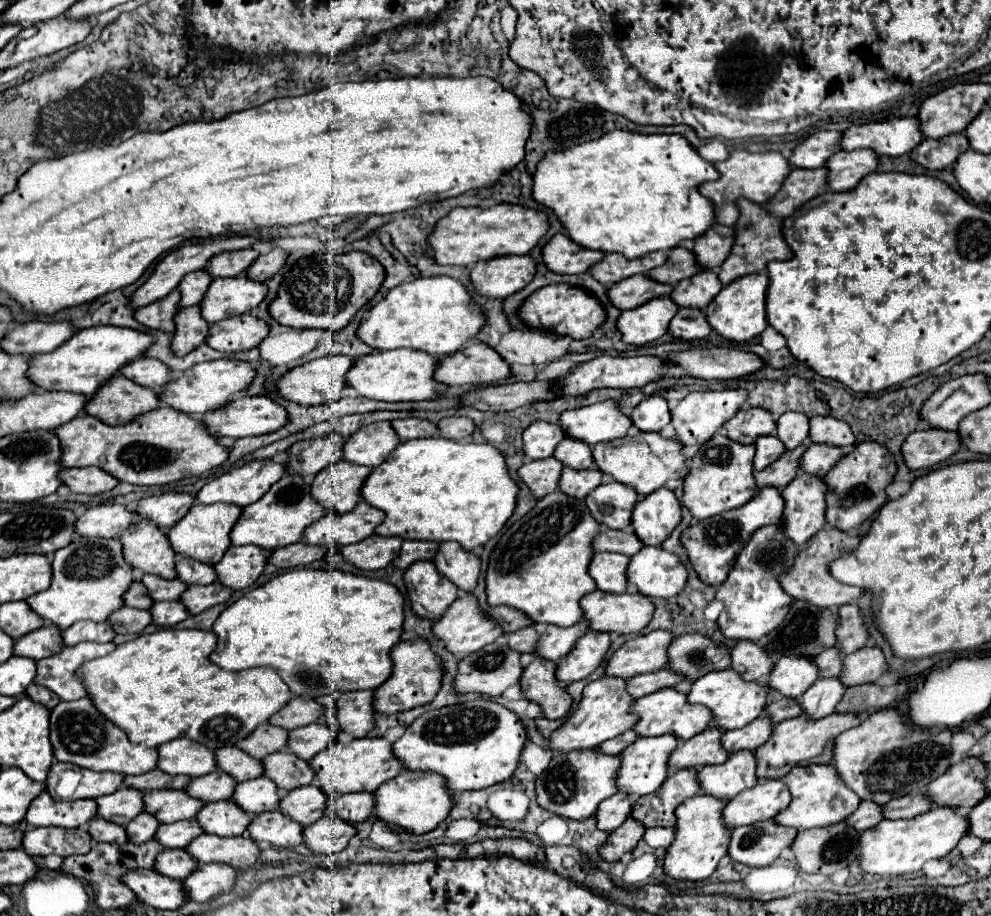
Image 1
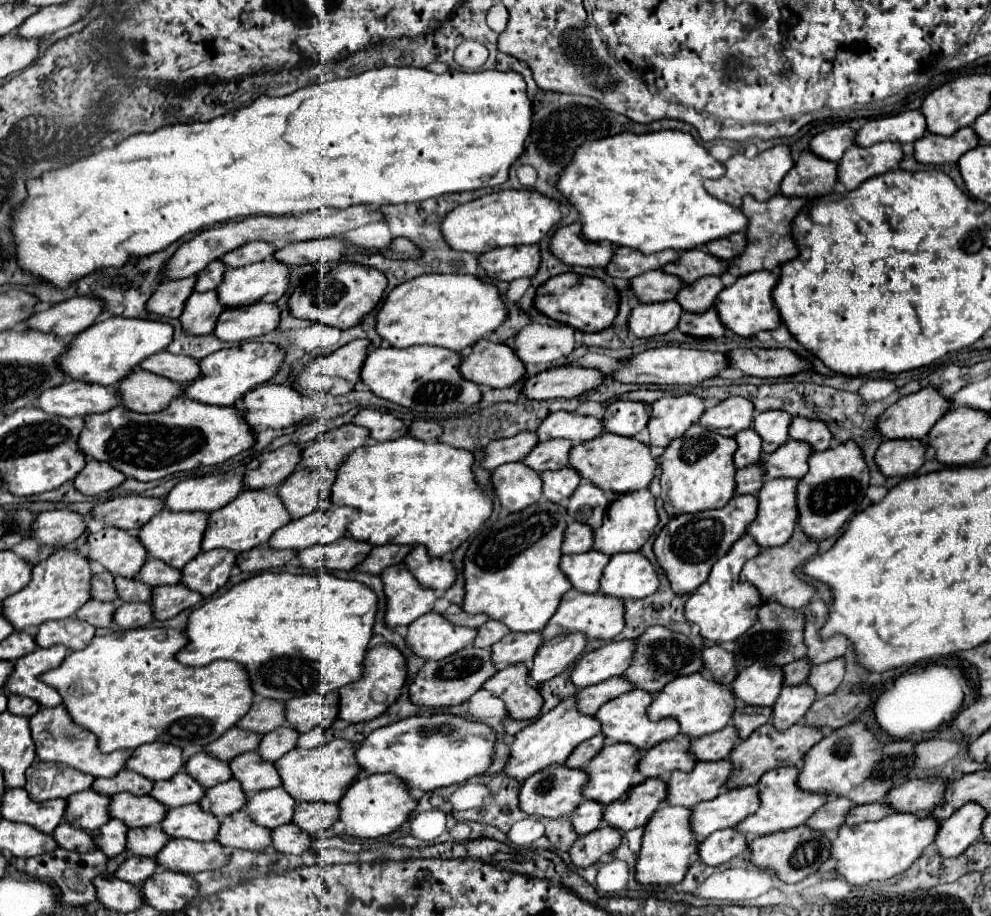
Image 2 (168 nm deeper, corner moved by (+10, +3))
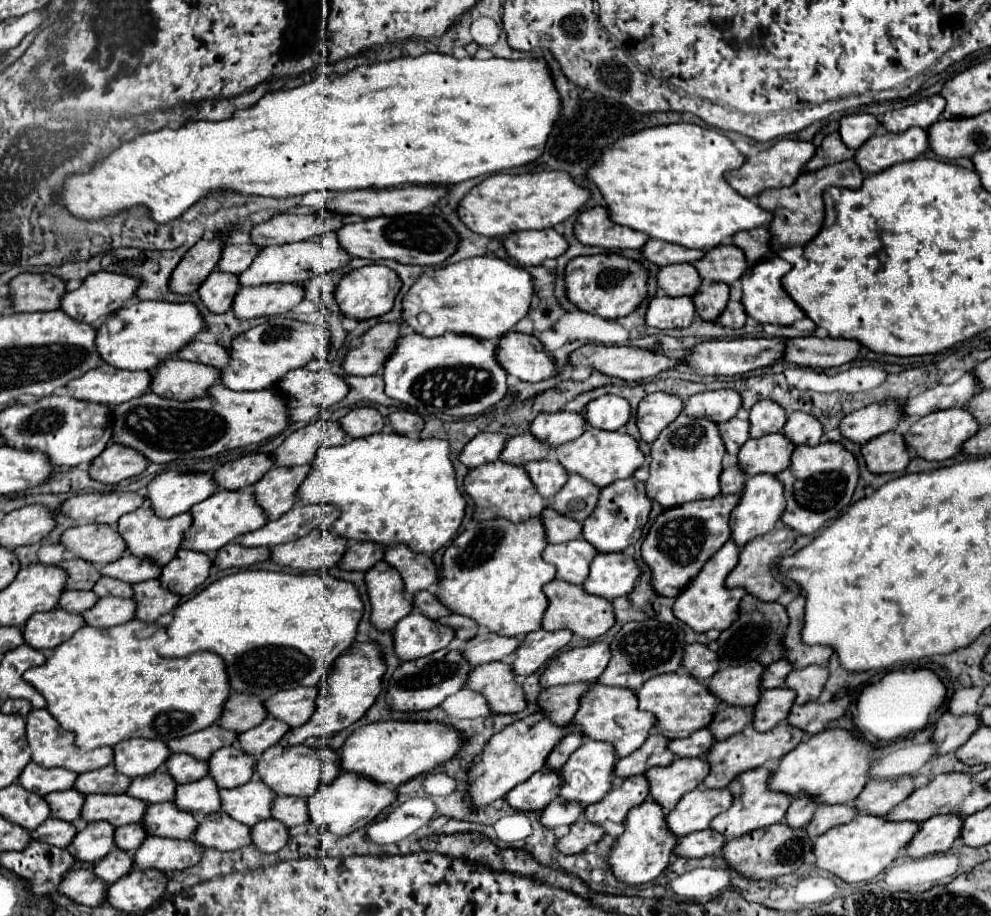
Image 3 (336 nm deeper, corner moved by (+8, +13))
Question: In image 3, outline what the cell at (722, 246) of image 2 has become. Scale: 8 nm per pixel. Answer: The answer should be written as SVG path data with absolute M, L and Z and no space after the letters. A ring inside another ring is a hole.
M758 227L758 229L748 229L748 231L738 231L732 237L732 243L736 247L740 247L746 255L746 259L750 263L756 263L760 257L764 257L766 253L770 253L770 235L766 235L766 227Z

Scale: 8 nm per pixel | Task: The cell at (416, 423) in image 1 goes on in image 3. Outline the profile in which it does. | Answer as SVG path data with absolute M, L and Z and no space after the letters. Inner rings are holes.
M356 407L342 419L342 427L352 439L380 433L386 423L388 419L374 407Z

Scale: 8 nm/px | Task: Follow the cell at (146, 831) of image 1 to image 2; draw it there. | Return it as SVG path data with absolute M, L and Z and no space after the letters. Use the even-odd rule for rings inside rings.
M112 819L106 825L102 825L100 829L96 829L96 833L90 833L90 835L94 839L96 849L104 851L104 855L108 859L114 859L126 849L126 831L128 831L128 827L122 821Z

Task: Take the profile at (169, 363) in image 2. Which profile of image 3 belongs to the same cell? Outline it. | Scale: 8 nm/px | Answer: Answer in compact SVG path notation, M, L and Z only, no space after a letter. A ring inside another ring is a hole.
M192 341L188 347L182 347L178 355L174 357L186 359L186 361L198 361L204 365L212 365L216 369L222 369L228 363L226 349L222 349L220 345L210 345L210 343L200 343L200 341Z

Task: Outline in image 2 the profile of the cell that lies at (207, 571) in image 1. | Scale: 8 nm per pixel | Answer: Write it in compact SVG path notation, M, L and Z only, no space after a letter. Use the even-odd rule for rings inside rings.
M148 559L144 563L144 567L140 569L140 573L136 573L136 577L132 579L138 579L140 583L146 583L150 587L156 587L156 585L176 585L180 583L180 571L168 567L164 561L158 561L158 559Z

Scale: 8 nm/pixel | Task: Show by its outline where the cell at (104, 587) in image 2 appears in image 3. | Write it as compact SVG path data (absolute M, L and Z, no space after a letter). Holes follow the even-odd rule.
M72 559L72 561L62 561L60 563L70 579L68 579L68 589L92 589L94 583L102 577L102 573L98 571L96 565L90 565L84 559Z

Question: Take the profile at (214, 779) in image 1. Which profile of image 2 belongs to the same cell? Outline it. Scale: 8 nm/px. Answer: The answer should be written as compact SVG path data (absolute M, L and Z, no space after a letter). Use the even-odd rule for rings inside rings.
M180 771L168 781L156 781L150 791L150 797L172 809L200 801L200 797L204 797L204 789L184 771Z

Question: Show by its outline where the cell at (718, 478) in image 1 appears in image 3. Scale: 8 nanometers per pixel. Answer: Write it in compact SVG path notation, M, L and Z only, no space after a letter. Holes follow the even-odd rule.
M682 413L652 443L650 455L652 463L650 463L650 479L646 481L646 491L648 497L658 501L664 509L720 495L722 457L726 455L726 447L718 431L718 425L712 423L710 419L698 419Z

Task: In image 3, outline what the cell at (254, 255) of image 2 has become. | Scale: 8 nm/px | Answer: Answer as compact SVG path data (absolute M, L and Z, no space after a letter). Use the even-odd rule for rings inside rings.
M274 215L272 219L252 227L250 243L254 243L258 249L268 245L296 243L336 231L340 225L338 215Z

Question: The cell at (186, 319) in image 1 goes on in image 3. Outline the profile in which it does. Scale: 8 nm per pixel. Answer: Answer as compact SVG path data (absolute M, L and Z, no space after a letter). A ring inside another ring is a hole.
M212 271L198 289L202 303L212 313L226 313L230 309L236 291L238 291L238 277L218 271Z

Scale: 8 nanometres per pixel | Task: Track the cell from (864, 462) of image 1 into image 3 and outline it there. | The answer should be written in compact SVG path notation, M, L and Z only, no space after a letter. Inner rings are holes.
M826 441L816 447L798 445L792 453L792 465L778 473L778 479L784 483L784 495L788 501L782 523L802 535L814 535L824 529L830 519L838 517L842 507L852 503L852 493L860 479L860 467L856 457L838 441Z

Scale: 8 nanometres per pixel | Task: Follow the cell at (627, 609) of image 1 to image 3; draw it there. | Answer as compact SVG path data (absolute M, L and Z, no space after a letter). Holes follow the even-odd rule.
M554 579L544 587L544 593L548 597L548 609L542 619L542 629L546 631L556 631L556 629L570 629L574 635L580 635L582 639L594 641L600 635L604 635L608 629L614 627L616 617L614 617L614 607L608 599L602 599L598 595L586 593L582 587Z

